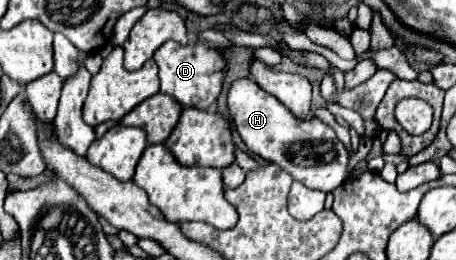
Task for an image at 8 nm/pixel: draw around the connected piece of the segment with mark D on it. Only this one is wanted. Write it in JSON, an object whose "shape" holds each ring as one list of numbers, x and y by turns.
{"shape":[[165,42,153,56,153,60,159,66,159,80,161,80,161,92,173,96,183,108,193,106,199,110,207,110,221,92,221,78,223,78,223,56,207,48,205,44,187,44,181,46,177,42]]}

